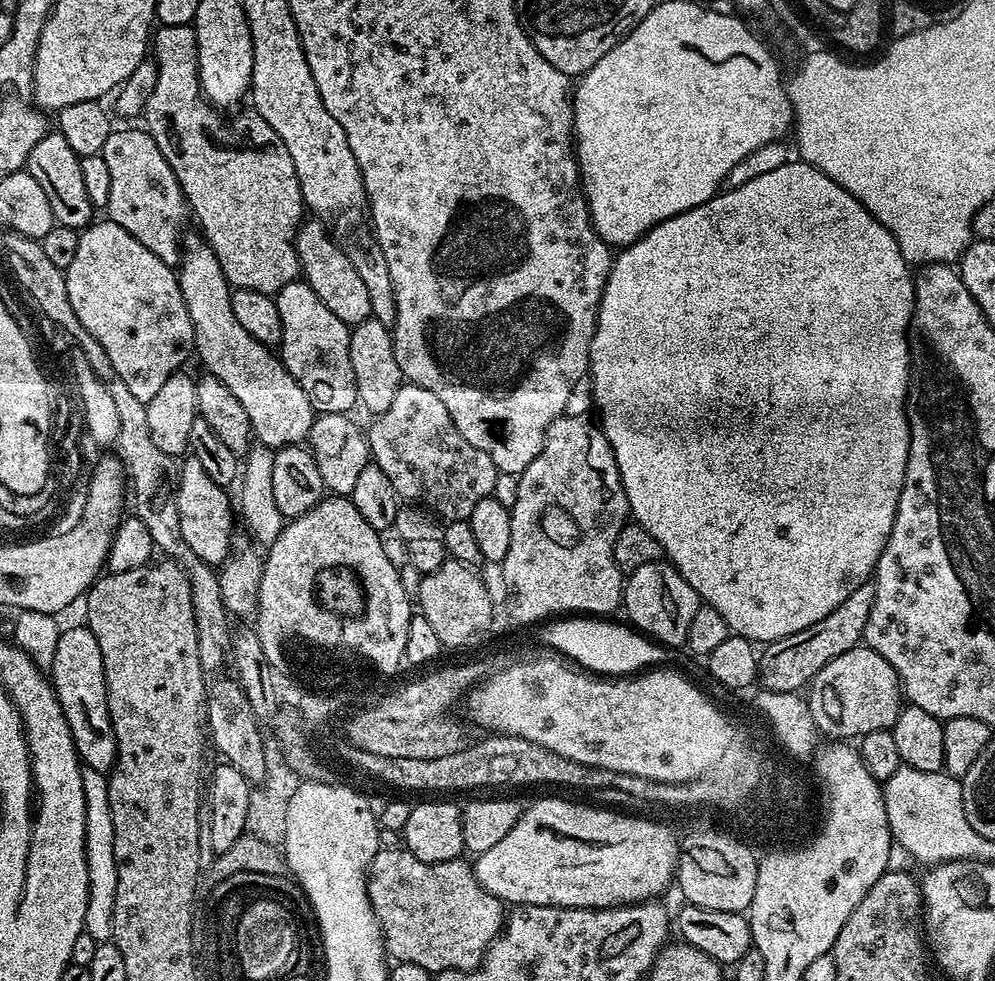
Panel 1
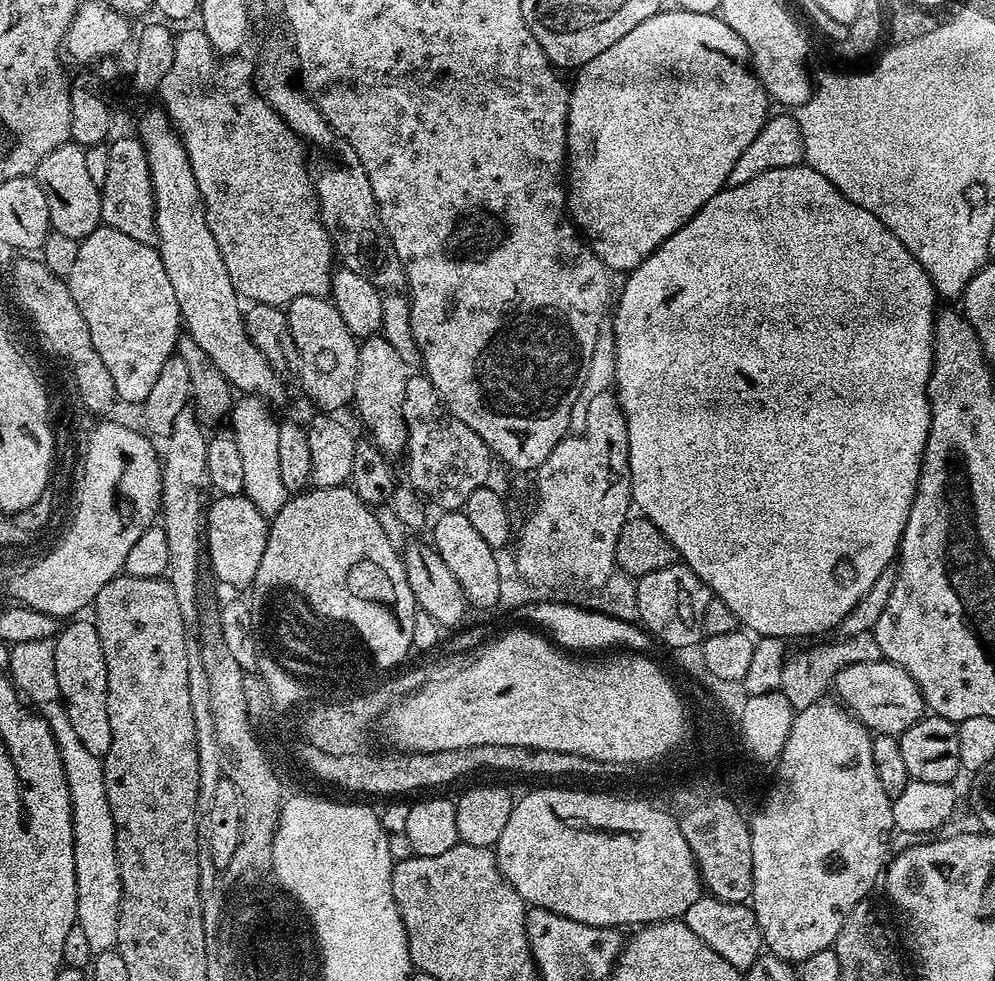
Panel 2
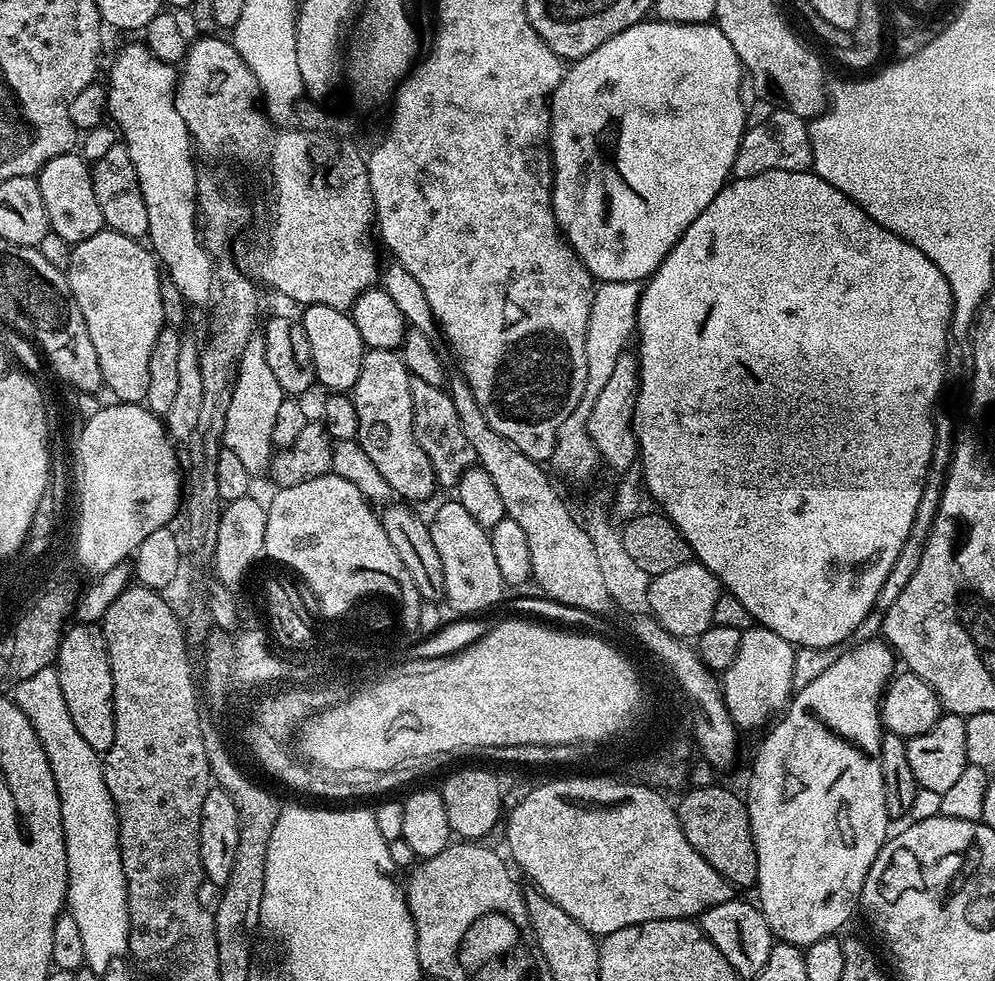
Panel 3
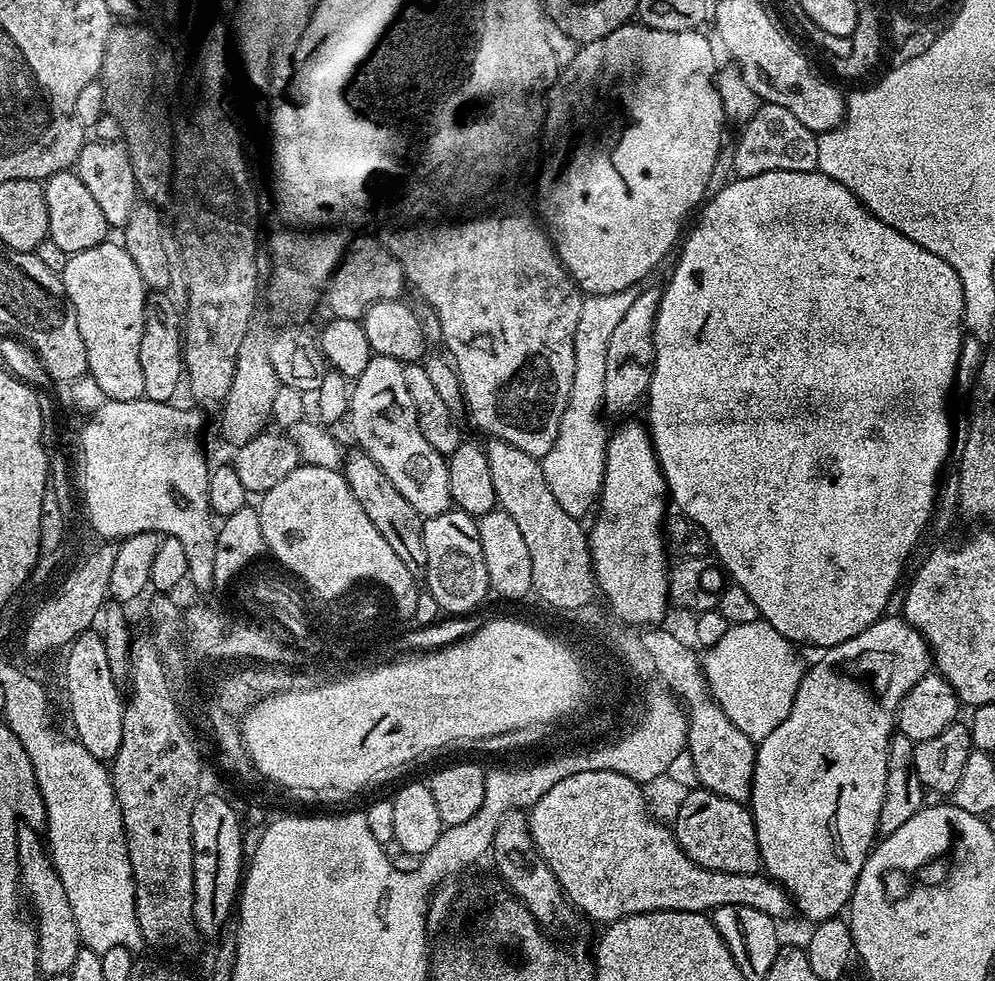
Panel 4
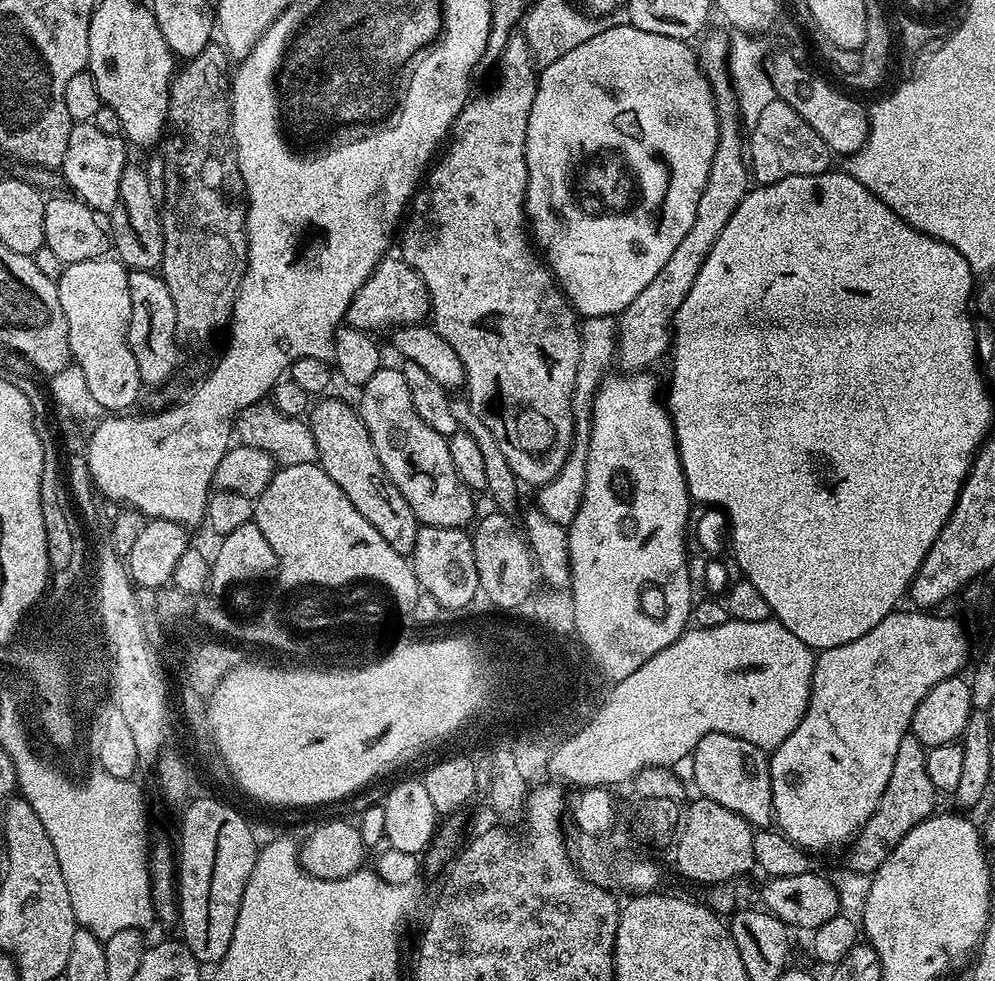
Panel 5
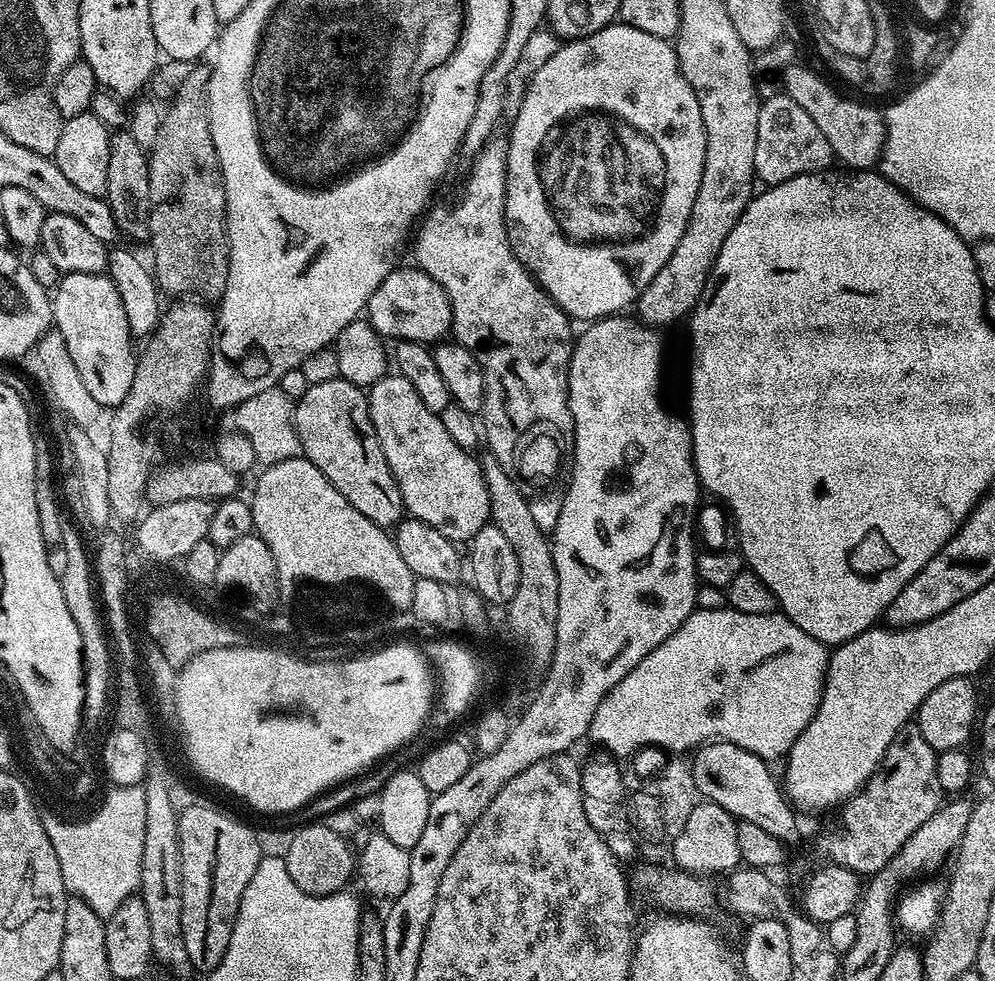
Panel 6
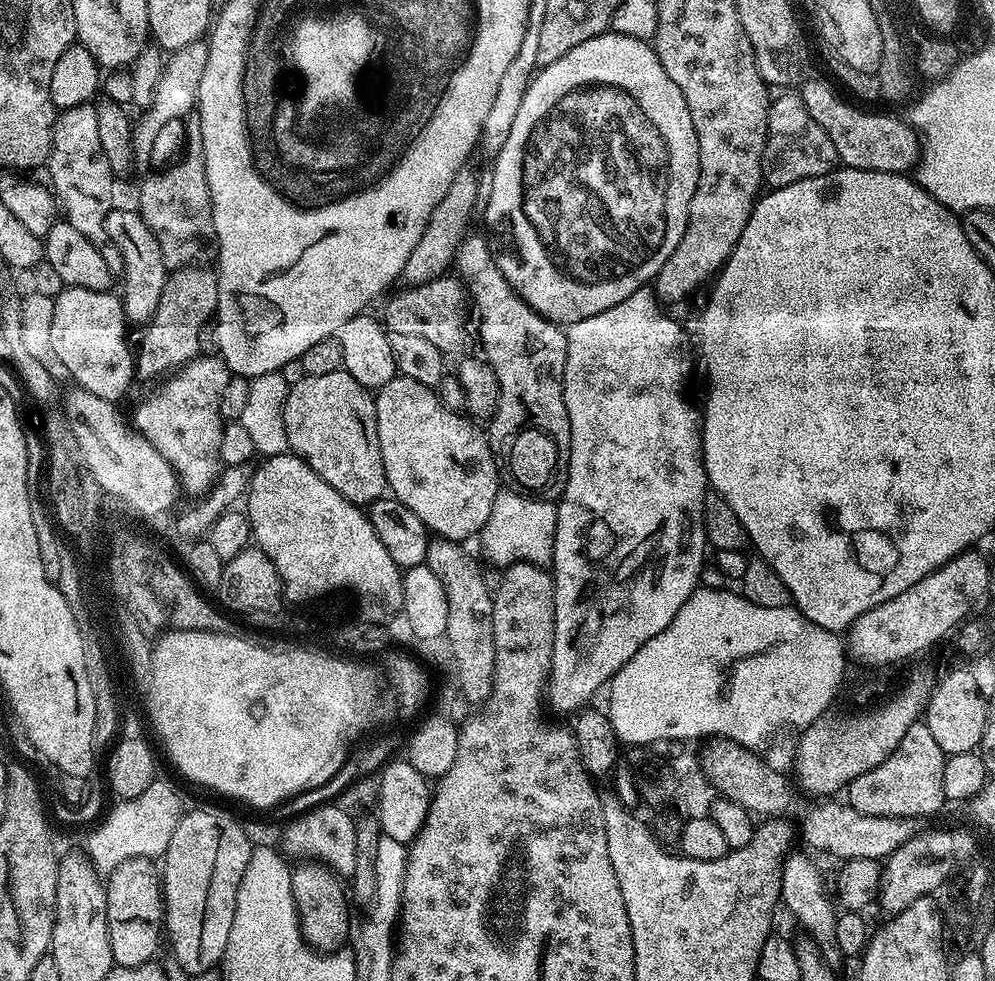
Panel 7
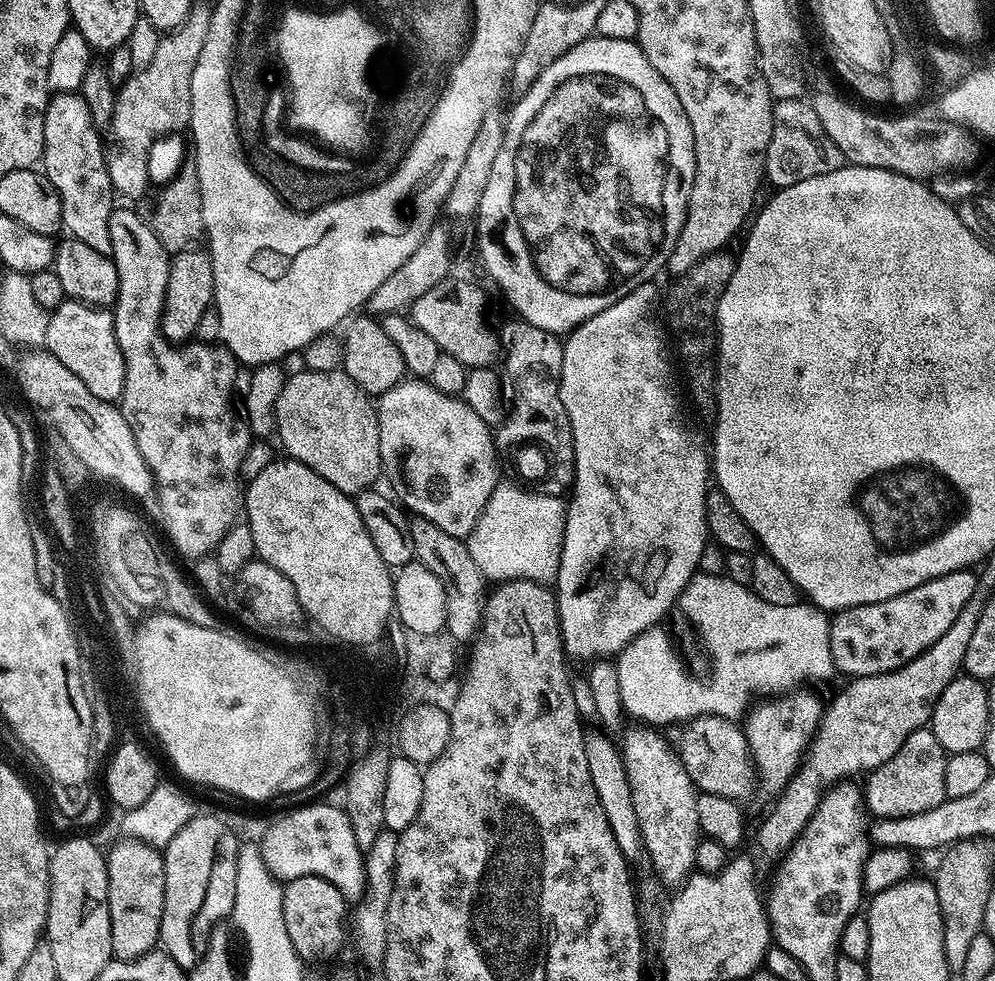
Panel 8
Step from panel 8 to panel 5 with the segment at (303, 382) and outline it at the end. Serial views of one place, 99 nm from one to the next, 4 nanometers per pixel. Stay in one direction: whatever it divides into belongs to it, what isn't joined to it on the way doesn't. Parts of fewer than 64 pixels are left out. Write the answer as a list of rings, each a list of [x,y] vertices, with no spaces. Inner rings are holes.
[[[328,398],[317,399],[310,408],[310,425],[317,443],[316,459],[321,470],[340,487],[346,498],[350,498],[350,502],[354,502],[354,510],[358,510],[394,550],[411,554],[414,538],[422,525],[414,510],[410,510],[410,502],[402,498],[402,490],[398,490],[386,474],[359,411],[344,400],[324,399]]]

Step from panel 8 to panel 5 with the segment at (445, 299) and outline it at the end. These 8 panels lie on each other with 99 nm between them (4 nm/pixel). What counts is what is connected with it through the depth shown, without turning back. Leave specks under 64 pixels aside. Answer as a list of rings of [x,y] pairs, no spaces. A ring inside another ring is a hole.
[[[403,258],[395,259],[381,260],[370,274],[370,278],[366,278],[358,294],[354,294],[348,307],[347,327],[357,328],[359,332],[376,334],[379,328],[409,328],[411,324],[421,323],[429,315],[430,301],[426,282],[422,282],[420,275]]]

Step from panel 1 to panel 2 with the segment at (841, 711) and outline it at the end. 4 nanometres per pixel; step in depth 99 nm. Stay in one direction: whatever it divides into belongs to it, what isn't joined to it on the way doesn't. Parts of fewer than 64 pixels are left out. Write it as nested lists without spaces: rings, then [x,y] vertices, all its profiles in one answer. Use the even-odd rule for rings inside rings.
[[[885,659],[846,666],[836,675],[834,692],[835,690],[839,703],[873,734],[881,732],[898,738],[926,714],[922,690],[914,678],[910,678],[902,666]]]

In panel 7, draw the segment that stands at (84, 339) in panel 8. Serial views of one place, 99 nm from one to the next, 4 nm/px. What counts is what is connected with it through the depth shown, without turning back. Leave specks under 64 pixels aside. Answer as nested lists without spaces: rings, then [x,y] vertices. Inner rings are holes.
[[[65,287],[54,298],[54,322],[50,322],[50,332],[58,360],[66,366],[69,377],[76,379],[83,391],[120,402],[134,381],[134,348],[128,345],[129,321],[121,297],[114,293]]]

